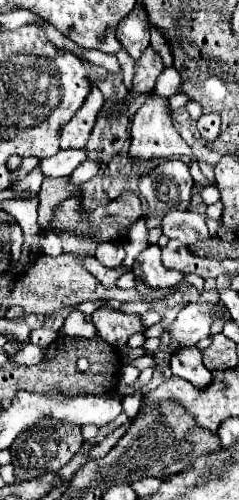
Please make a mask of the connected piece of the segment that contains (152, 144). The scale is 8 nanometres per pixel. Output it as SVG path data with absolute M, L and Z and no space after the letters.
M155 92L147 94L145 104L133 116L129 154L135 156L135 158L139 158L139 160L149 160L149 158L177 158L177 156L183 156L183 154L191 156L191 148L183 142L183 138L179 136L179 132L173 126L169 98L157 96Z

